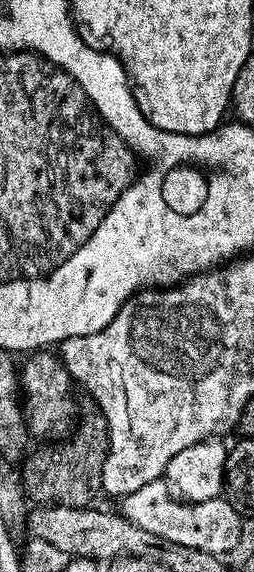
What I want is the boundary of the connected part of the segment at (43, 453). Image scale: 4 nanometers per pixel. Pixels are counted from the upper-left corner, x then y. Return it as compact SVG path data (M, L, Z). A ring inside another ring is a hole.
M83 391L77 392L74 397L74 405L78 410L78 417L80 413L80 422L76 425L76 430L65 439L61 445L52 445L49 449L40 449L32 458L29 456L27 460L23 462L24 469L22 468L22 480L24 482L24 492L29 502L35 503L36 505L61 505L62 507L78 507L79 509L87 509L93 504L92 501L96 496L101 496L102 493L102 467L106 467L106 455L108 454L108 448L110 447L110 435L108 434L108 420L106 415L98 407L98 403L92 398L89 393Z

